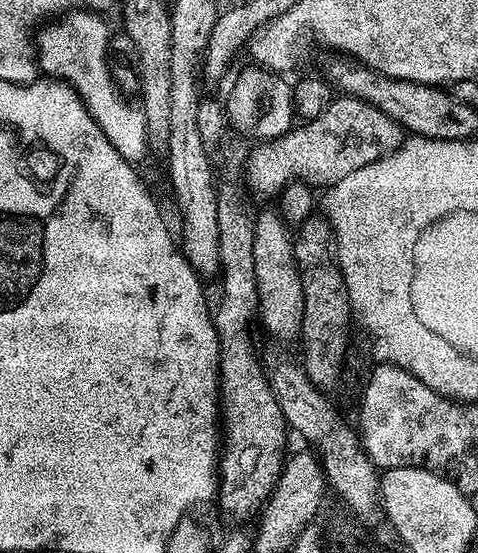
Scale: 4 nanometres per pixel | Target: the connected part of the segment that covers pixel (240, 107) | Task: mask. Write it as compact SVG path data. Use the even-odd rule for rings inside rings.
M249 65L242 74L234 81L230 89L230 97L224 101L225 113L229 126L234 128L246 137L254 138L254 141L265 141L282 136L294 125L295 110L293 102L293 86L285 80L286 77L271 71L269 68L262 68L257 65Z

